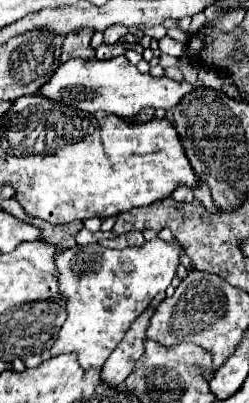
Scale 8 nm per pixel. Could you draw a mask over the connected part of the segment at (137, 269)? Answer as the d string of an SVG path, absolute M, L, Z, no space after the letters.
M161 238L145 242L141 248L111 250L91 244L59 252L55 260L59 268L59 288L69 302L67 322L59 332L57 344L51 348L51 356L73 352L79 356L83 368L103 366L129 330L129 324L151 304L157 292L161 292L161 286L171 284L181 254L181 242L165 242Z

